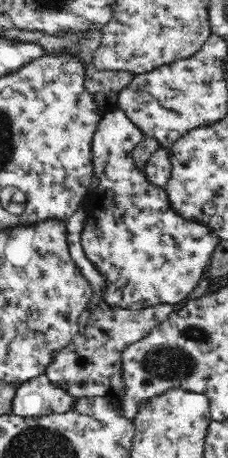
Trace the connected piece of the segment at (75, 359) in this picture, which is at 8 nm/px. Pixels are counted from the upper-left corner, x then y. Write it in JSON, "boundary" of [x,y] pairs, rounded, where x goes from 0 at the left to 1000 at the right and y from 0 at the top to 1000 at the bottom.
{"boundary":[[[346,456],[329,461],[329,465],[316,465],[298,474],[294,500],[311,561],[338,581],[346,581],[368,607],[390,616],[390,622],[404,631],[399,648],[382,670],[355,686],[346,723],[329,734],[329,740],[307,745],[276,766],[263,766],[250,775],[241,775],[237,788],[224,790],[215,801],[206,801],[202,817],[232,830],[232,836],[303,852],[320,865],[338,865],[342,869],[355,865],[461,865],[504,878],[535,854],[535,832],[526,832],[522,821],[531,814],[526,773],[548,766],[548,760],[561,753],[645,736],[645,729],[693,705],[706,705],[719,697],[732,697],[737,688],[759,679],[759,668],[693,666],[614,677],[579,677],[478,662],[469,646],[461,646],[469,644],[469,635],[478,635],[478,624],[469,624],[478,622],[478,605],[461,603],[461,598],[434,590],[434,581],[425,581],[408,568],[395,568],[390,561],[373,557],[373,546],[364,544],[364,533],[355,531],[368,487],[386,469],[390,465],[377,456]]]}

